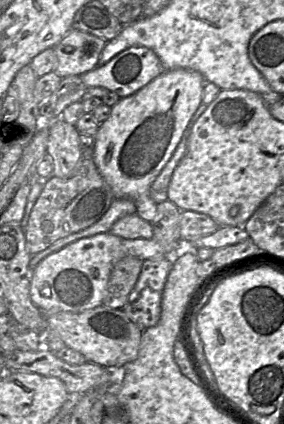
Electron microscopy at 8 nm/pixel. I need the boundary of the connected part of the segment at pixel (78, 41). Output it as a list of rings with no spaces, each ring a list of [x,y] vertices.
[[[71,29],[53,47],[57,56],[55,72],[61,77],[81,76],[99,65],[107,41],[92,34]]]

